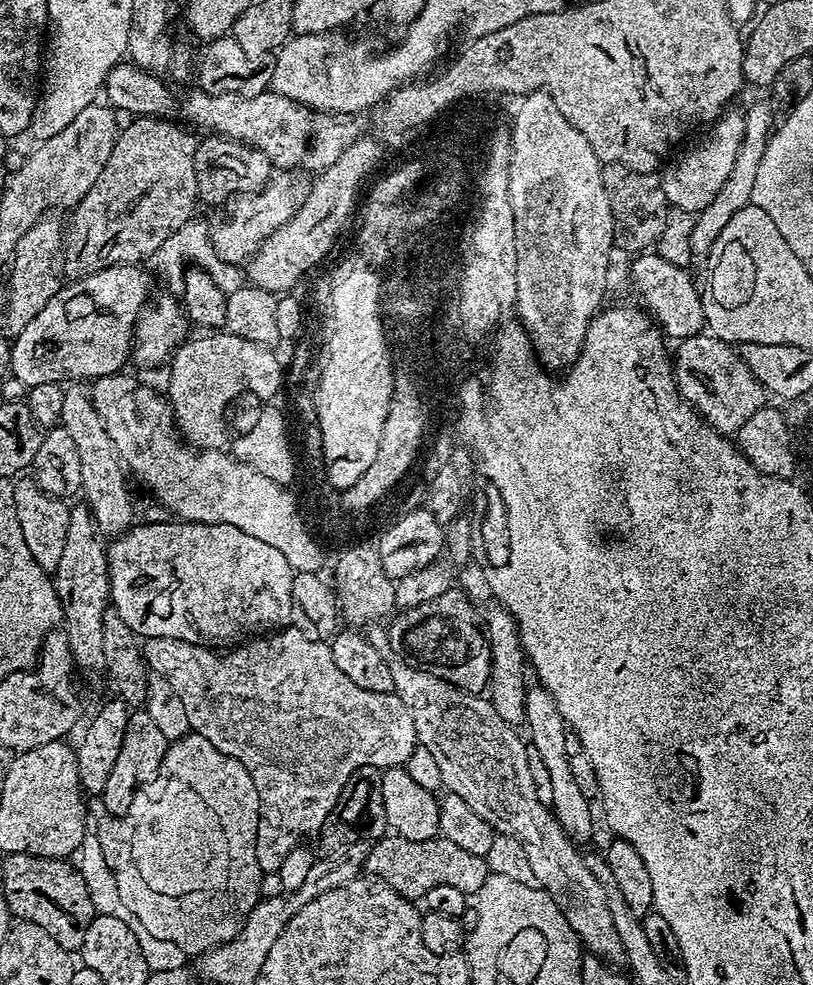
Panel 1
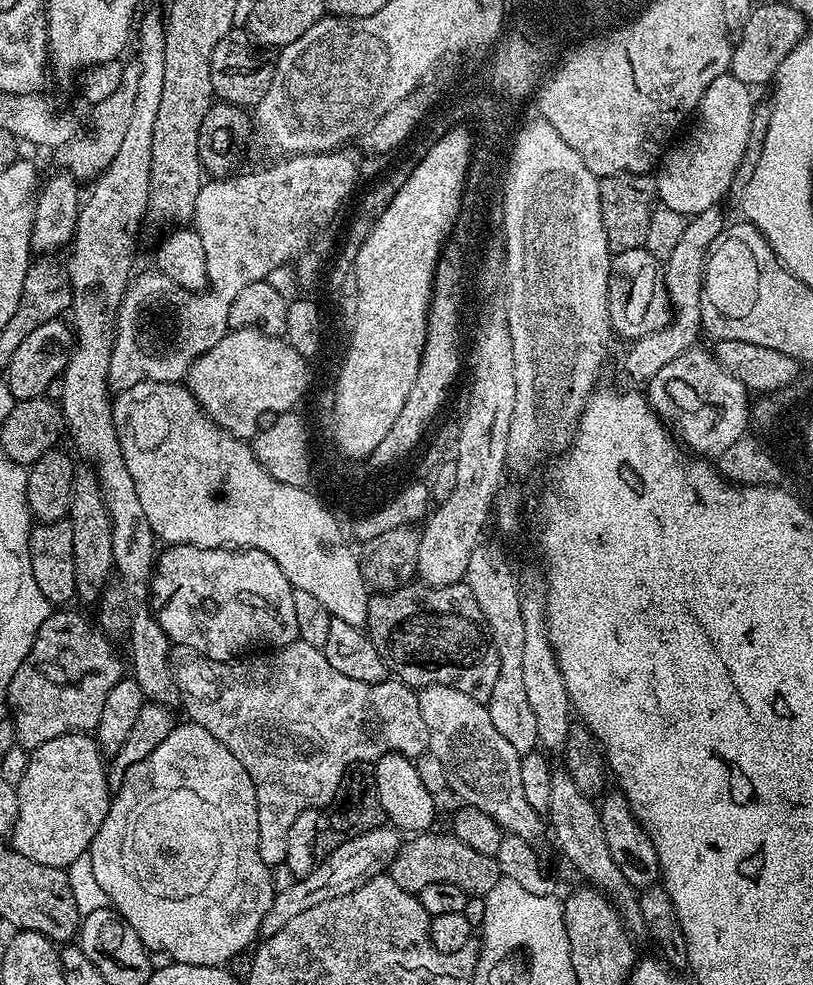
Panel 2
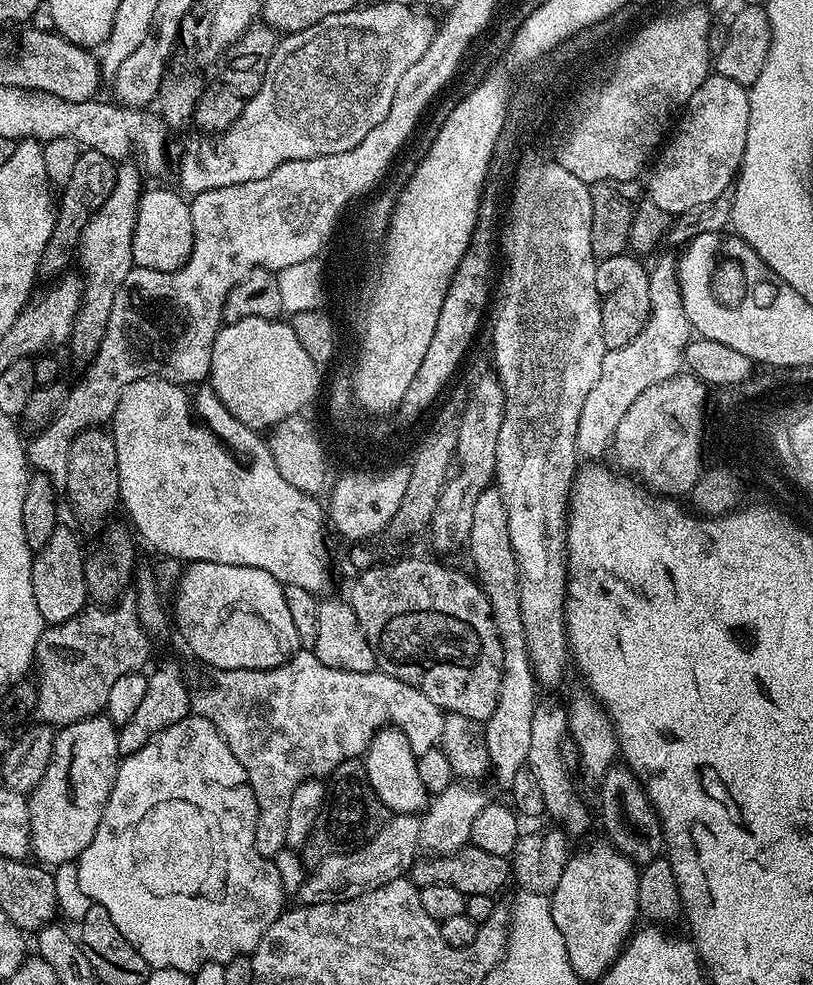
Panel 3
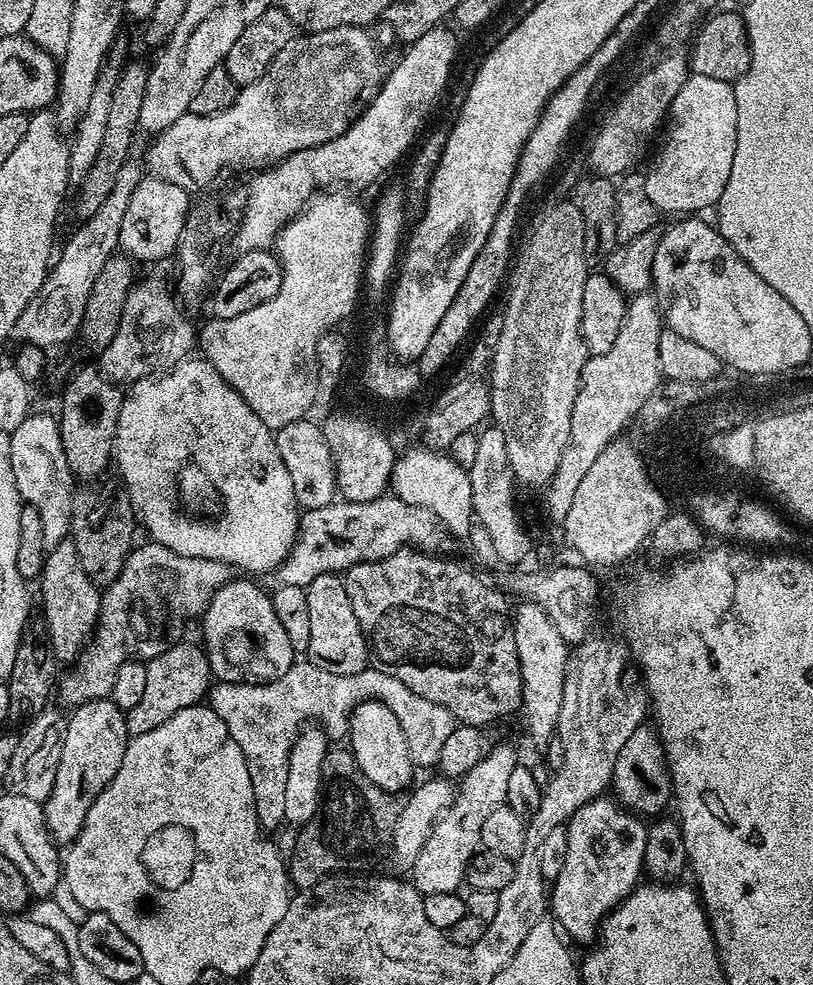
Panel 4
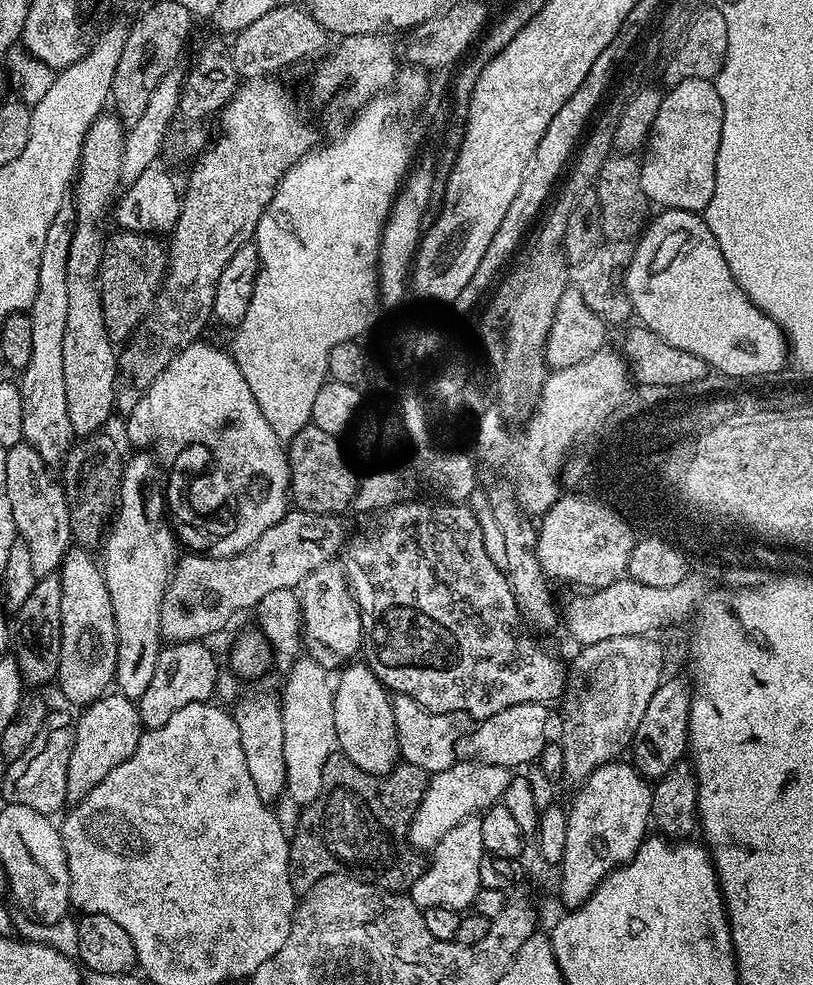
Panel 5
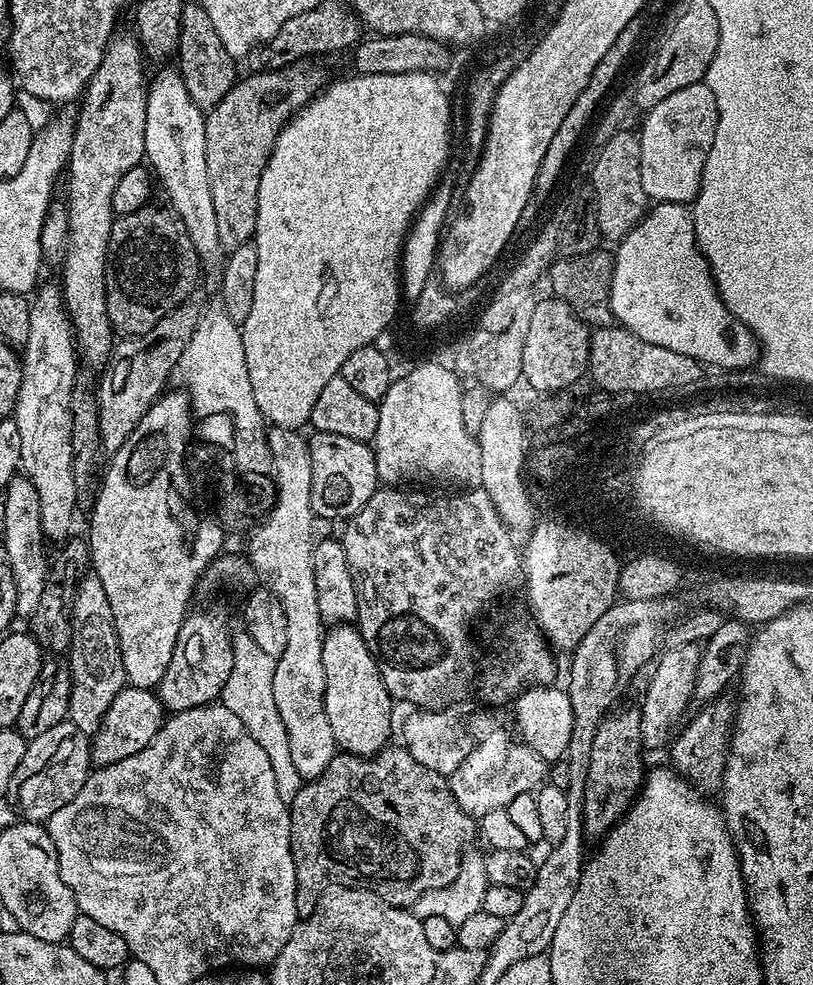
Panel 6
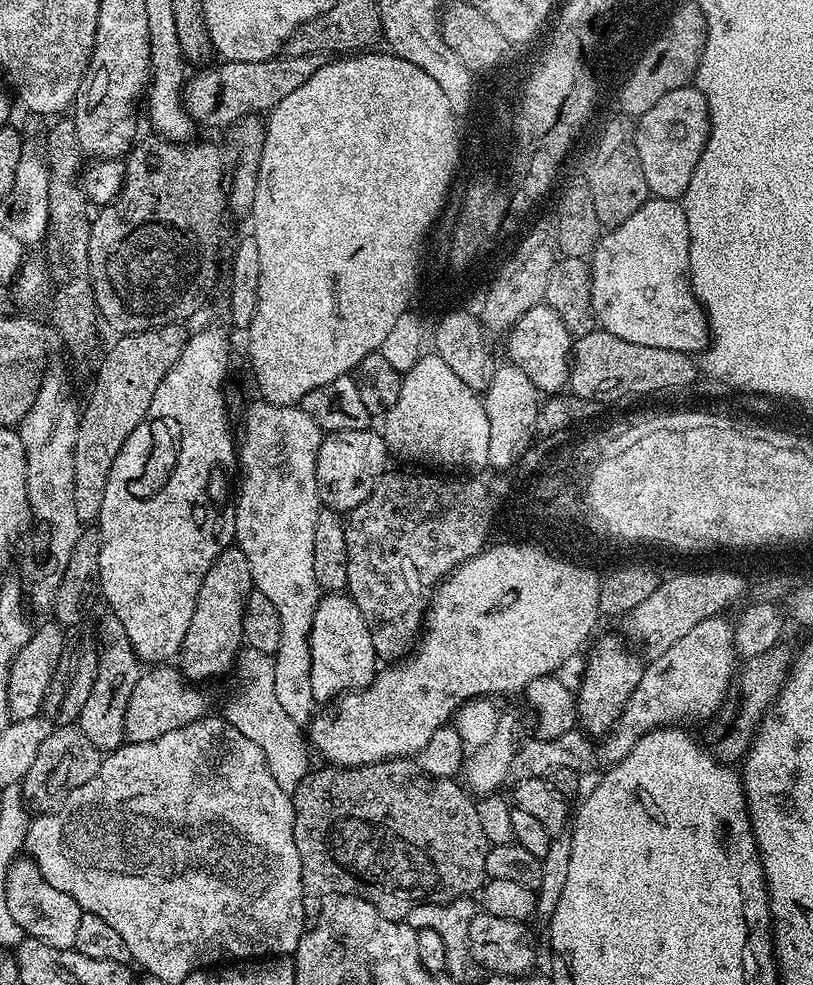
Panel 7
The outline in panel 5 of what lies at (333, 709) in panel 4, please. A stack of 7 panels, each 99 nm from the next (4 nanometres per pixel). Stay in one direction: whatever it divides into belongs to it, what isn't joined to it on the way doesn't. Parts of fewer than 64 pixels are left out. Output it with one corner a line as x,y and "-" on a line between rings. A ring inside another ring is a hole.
399,694
392,696
392,709
403,763
418,766
429,774
441,772
451,764
457,763
456,747
461,738
472,731
474,727
472,717
465,712
431,712
418,702
414,702
414,698
-
275,695
273,697
248,696
245,700
244,698
245,696
234,708
238,734
242,738
242,754
246,754
246,766
250,770
250,778
254,778
254,787
258,790
258,798
276,802
286,792
284,786
286,782
284,731
282,730
280,701

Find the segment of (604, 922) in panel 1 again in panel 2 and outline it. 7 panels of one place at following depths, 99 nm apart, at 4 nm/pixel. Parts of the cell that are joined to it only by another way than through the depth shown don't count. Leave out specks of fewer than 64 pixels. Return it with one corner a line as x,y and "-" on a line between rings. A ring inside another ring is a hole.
431,684
417,691
419,709
422,720
428,730
428,749
434,754
438,762
445,768
448,789
456,794
467,807
481,810
493,822
509,835
522,837
523,840
537,841
538,836
545,833
546,824
541,816
534,810
523,792
521,753
494,727
490,719
487,705
480,704
476,699
470,698
462,691
454,690
453,687
438,686

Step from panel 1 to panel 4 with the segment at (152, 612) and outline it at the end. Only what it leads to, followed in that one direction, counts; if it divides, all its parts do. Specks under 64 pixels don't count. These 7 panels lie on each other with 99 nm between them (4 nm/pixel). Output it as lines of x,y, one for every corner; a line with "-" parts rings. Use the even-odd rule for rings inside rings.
233,578
212,593
212,601
202,617
202,647
219,683
269,684
292,669
298,654
290,646
278,614
274,614
271,595
252,581
255,579
244,579
248,580

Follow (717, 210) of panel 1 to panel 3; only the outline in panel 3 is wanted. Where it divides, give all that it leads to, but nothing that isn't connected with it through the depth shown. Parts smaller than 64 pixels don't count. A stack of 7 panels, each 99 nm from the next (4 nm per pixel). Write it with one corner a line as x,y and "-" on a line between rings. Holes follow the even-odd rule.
664,256
656,265
651,265
650,278
650,314
644,329
632,341
621,348
613,348
604,355
602,374
594,390
586,397
586,406
582,406
582,418
578,422
576,450
585,461
596,462
600,455
609,451
622,414
630,410
630,405
638,399
642,390
650,390
658,382
668,380
681,371
684,363
684,351
688,341
693,339
692,323
686,318
686,306
682,306
680,275
676,269
677,261

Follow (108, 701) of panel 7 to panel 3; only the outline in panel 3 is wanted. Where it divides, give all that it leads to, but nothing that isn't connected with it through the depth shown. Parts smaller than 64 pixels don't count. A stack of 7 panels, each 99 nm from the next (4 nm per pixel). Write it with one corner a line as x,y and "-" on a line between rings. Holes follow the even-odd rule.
57,526
50,534
50,542
42,546
32,557
32,581
34,582
34,602
38,602
38,614
42,614
45,625
62,624
83,612
90,597
84,577
85,549
80,549
80,540
64,526

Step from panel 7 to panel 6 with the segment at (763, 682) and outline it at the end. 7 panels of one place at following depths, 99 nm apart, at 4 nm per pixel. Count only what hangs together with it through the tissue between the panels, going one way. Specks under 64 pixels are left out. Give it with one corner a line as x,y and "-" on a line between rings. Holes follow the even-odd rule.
721,694
714,700
709,700
704,708
676,737
670,740
672,744
672,761
670,767
673,772
687,778
701,793
719,793
720,783
724,781
724,767
728,757
728,742
731,739
732,723
736,720
737,701

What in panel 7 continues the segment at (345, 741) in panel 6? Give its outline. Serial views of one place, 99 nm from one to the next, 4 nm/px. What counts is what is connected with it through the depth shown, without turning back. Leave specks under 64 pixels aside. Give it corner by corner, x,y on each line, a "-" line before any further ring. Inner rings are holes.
343,591
329,592
321,595
314,610
314,622
310,630
310,690
317,702
335,701
338,694
349,690
365,688
372,683
378,671
378,657
372,641
372,629
362,618
362,610
353,602
351,596

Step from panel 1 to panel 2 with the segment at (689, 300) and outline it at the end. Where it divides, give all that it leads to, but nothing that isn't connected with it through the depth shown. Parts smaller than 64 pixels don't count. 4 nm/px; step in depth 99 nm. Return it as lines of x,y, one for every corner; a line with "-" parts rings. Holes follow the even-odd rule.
645,248
622,250
613,255
608,301
612,331
617,337
625,336
628,342
635,342
642,336
662,330
672,320
672,303
664,285
661,261
650,255

